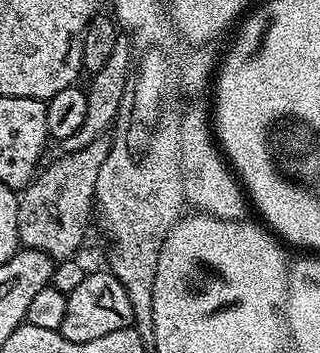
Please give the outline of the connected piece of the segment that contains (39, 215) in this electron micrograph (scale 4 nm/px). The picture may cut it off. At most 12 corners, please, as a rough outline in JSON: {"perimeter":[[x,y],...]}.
{"perimeter":[[111,139],[63,153],[18,199],[19,243],[73,258]]}

